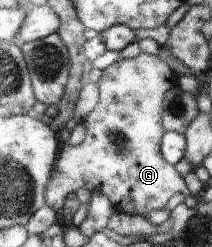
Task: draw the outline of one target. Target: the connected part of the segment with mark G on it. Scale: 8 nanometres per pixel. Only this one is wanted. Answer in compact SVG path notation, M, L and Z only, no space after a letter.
M141 52L137 57L123 58L101 71L97 82L99 103L85 117L85 139L76 145L65 144L59 159L55 162L53 177L47 183L45 200L47 206L60 212L65 205L65 197L92 182L94 187L107 196L115 210L129 215L142 215L147 218L151 211L163 209L171 195L191 195L185 180L163 155L162 143L165 134L163 127L163 100L167 91L173 89L173 71L155 54Z

